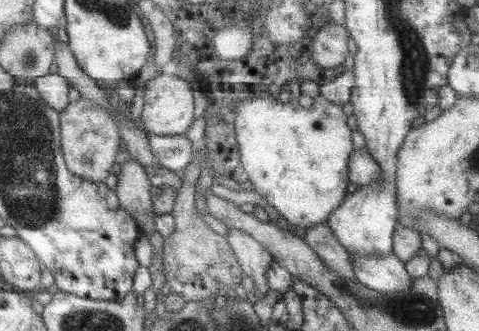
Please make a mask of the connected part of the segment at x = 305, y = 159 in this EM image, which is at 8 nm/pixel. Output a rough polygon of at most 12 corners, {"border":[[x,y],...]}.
{"border":[[342,105],[234,106],[242,166],[290,228],[347,198]]}

